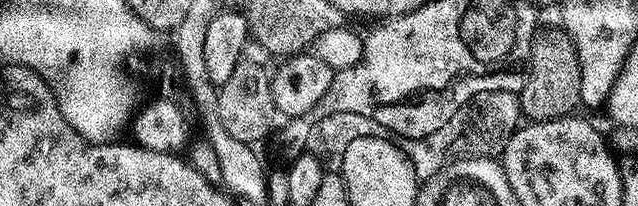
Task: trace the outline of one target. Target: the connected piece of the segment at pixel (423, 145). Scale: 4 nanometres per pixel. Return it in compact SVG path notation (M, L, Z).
M500 89L499 91L480 92L479 95L472 97L470 101L463 105L459 110L443 123L439 130L433 135L424 136L423 139L407 139L406 137L394 138L393 133L387 127L380 126L379 123L372 123L371 135L379 139L394 140L401 151L407 155L413 166L416 167L416 175L420 180L429 180L434 172L444 169L452 161L461 160L467 157L494 159L500 158L504 153L507 143L510 142L511 135L514 134L517 128L520 128L523 119L521 111L520 96L509 89Z

